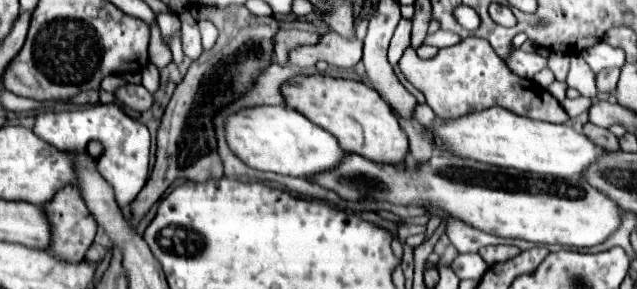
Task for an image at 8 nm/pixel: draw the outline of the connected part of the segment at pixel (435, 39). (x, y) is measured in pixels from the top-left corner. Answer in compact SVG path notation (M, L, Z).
M438 30L430 36L426 36L424 44L432 44L436 48L444 48L444 46L452 46L452 44L458 44L460 42L460 36L454 34L454 32L446 32L446 30Z

